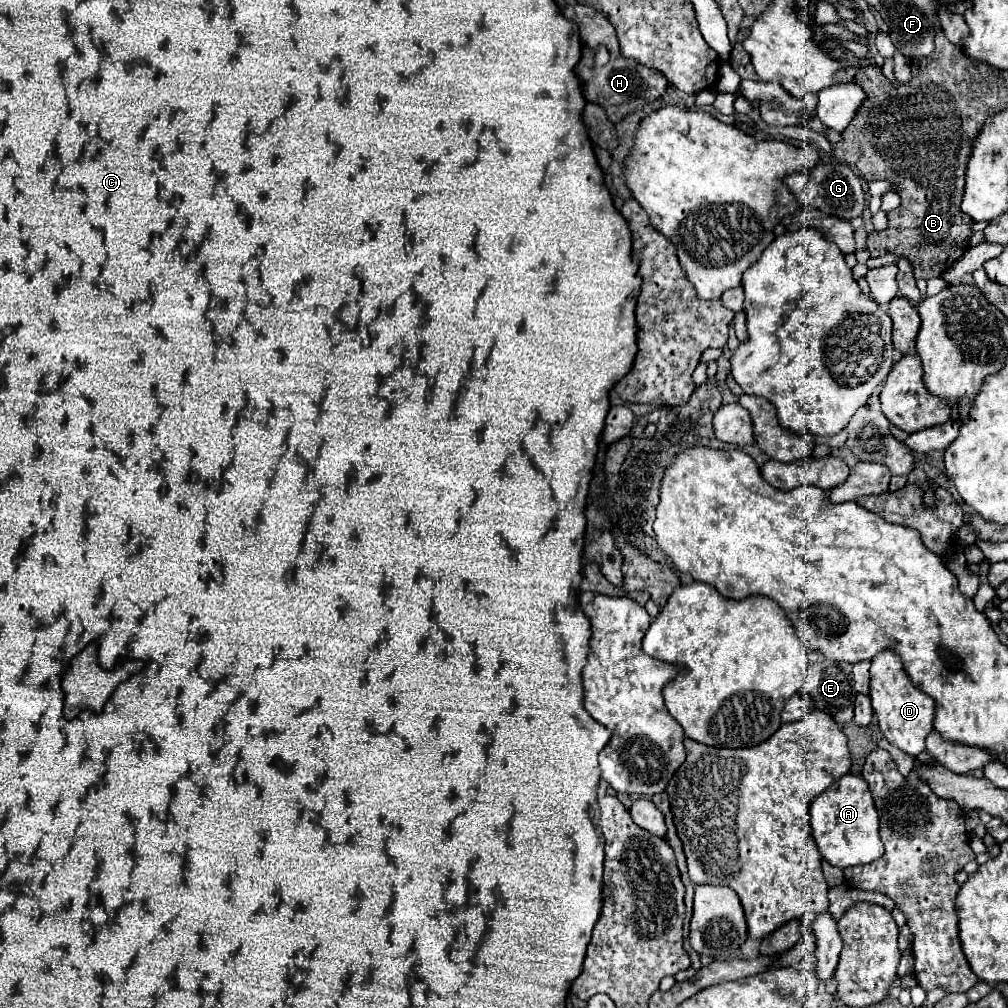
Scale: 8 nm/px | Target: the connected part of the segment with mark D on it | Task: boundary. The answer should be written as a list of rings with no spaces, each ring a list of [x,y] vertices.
[[[893,649],[879,651],[871,659],[871,685],[869,685],[869,697],[873,703],[873,711],[879,721],[879,729],[883,731],[885,739],[899,747],[901,751],[909,755],[919,755],[925,751],[925,737],[933,731],[935,721],[935,701],[917,689],[909,675],[903,669],[899,653],[893,653]]]

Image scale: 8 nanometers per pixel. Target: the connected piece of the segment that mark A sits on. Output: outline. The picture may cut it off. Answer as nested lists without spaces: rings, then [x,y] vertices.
[[[847,773],[845,777],[837,779],[829,789],[813,799],[809,815],[817,847],[823,859],[827,859],[831,865],[845,869],[851,865],[871,863],[883,855],[883,845],[879,839],[879,815],[863,775]]]

